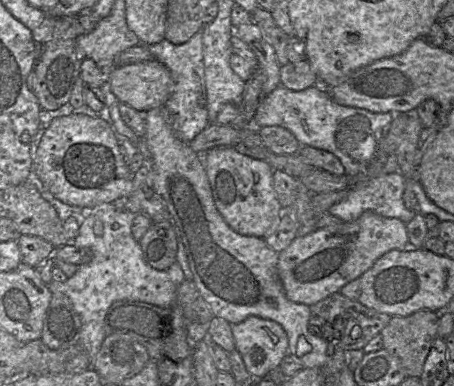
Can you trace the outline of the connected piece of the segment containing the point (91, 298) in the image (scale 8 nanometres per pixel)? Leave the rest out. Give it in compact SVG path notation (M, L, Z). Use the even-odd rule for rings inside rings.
M107 203L106 208L85 216L76 237L70 243L76 248L87 248L91 259L79 265L66 281L50 281L47 284L51 294L63 293L73 306L76 344L85 348L89 357L89 370L93 370L96 354L106 337L104 317L114 302L141 301L162 308L169 308L177 302L177 285L170 280L166 270L156 270L144 261L139 241L132 236L131 225L136 215ZM95 221L102 222L101 235L94 234L92 226Z

